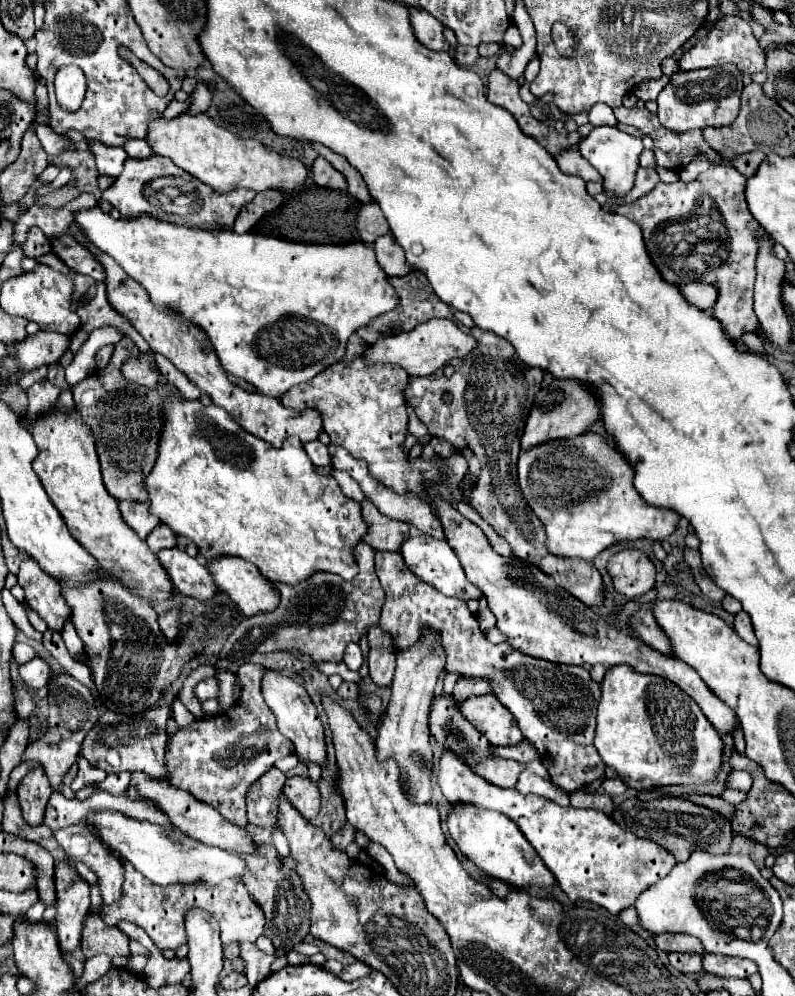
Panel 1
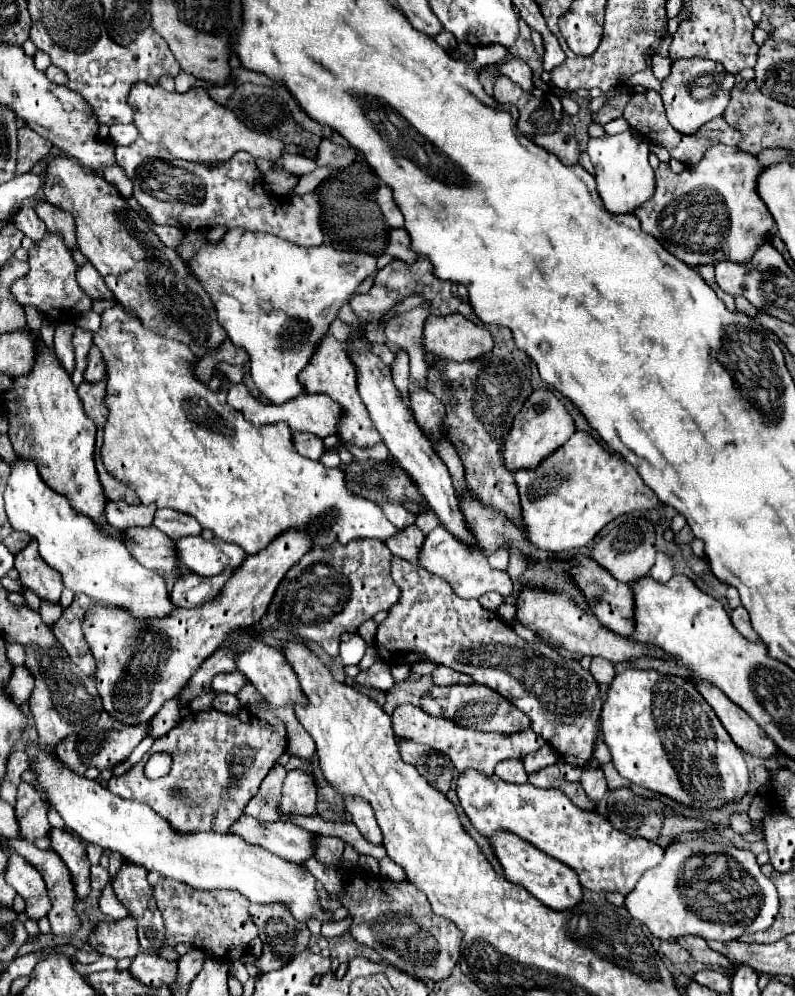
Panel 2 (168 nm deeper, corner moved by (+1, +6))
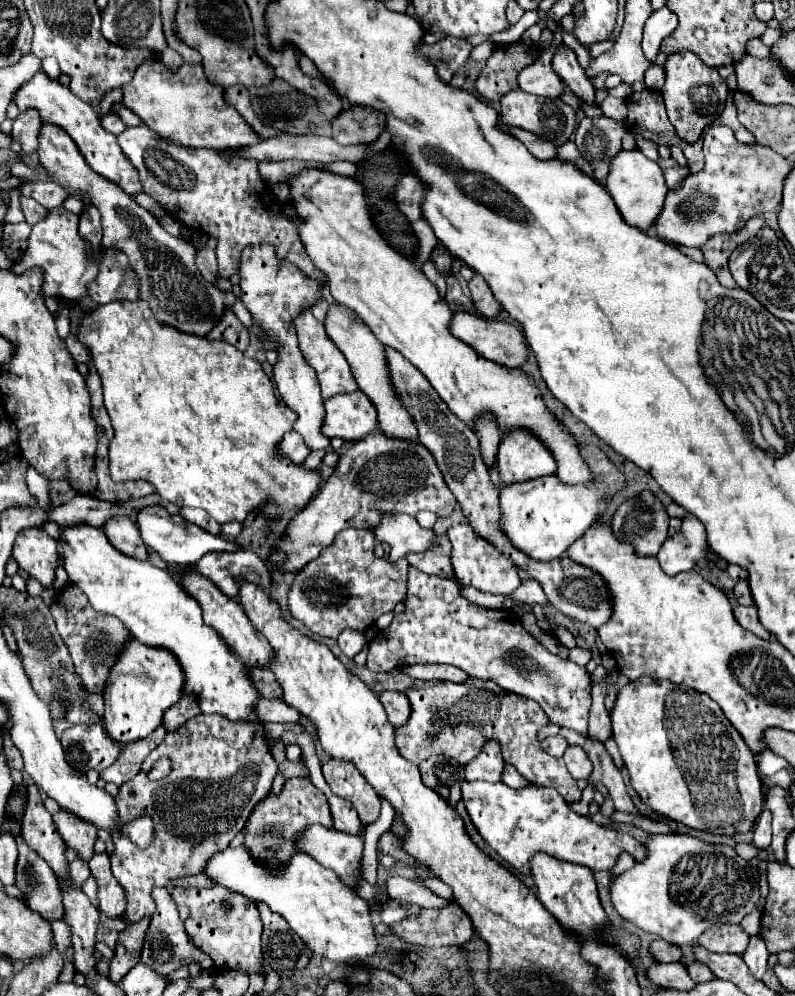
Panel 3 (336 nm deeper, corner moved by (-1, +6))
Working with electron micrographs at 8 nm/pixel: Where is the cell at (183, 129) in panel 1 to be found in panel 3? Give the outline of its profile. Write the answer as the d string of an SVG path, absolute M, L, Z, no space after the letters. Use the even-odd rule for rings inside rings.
M159 58L137 66L133 80L123 86L123 104L133 110L161 138L171 138L191 148L243 148L259 142L259 136L245 118L225 102L223 88L205 78L203 64L181 64L177 72L169 70Z

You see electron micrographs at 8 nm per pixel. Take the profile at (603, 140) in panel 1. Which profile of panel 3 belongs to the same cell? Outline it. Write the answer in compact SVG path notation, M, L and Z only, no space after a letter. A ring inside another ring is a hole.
M623 150L621 154L617 154L617 158L613 158L605 188L611 194L611 198L615 200L625 222L631 226L637 226L643 232L647 232L653 226L653 222L657 220L657 216L661 214L665 196L669 192L659 164L649 160L641 150L633 150L633 152Z

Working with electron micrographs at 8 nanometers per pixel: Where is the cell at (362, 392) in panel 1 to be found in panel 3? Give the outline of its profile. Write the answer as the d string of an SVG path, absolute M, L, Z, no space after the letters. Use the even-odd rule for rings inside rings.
M303 310L297 318L295 318L295 332L297 332L297 338L299 338L299 350L305 358L305 362L309 366L315 368L317 372L317 378L319 378L319 384L321 384L321 394L323 398L331 398L331 396L337 396L337 394L345 394L345 392L355 392L357 388L357 382L353 380L351 376L351 370L349 370L349 364L345 360L345 356L339 352L339 348L333 344L333 340L325 334L325 328L323 328L323 322L319 322L311 310Z

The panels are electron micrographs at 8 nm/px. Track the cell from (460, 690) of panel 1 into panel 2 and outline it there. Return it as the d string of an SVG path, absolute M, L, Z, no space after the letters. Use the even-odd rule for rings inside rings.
M437 666L437 670L433 672L433 682L439 686L453 686L453 684L471 684L473 678L469 678L461 672L455 672L447 666Z

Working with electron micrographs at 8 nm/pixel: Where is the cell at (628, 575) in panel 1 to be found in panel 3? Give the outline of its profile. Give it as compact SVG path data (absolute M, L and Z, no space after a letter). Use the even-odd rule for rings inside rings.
M643 490L635 498L627 498L617 508L611 524L613 524L613 530L615 530L617 538L625 540L625 542L631 542L635 546L635 552L639 556L655 556L659 552L661 544L667 538L667 532L669 532L669 514L665 512L661 500L651 490Z

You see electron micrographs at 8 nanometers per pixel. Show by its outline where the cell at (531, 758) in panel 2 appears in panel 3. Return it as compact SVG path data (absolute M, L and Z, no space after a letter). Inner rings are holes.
M547 736L547 738L543 738L541 740L541 746L543 746L543 750L547 752L547 754L551 754L551 756L555 756L555 758L561 758L563 756L563 752L567 750L567 746L569 746L569 742L563 738L563 736Z

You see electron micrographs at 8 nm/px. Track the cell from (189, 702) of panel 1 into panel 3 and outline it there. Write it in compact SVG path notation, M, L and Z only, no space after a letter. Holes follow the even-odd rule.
M159 726L151 738L143 738L143 742L133 742L131 746L125 746L123 752L119 754L119 758L101 772L101 778L105 782L113 782L117 786L129 782L133 776L137 776L141 772L141 764L143 760L149 756L149 752L153 748L157 748L157 744L163 740L165 730L163 726Z

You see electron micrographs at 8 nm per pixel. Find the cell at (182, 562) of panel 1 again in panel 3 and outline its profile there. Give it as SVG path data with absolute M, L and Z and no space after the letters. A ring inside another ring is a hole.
M117 516L111 518L105 526L103 532L107 534L107 540L111 542L113 548L123 552L125 556L137 558L137 560L147 560L147 546L141 540L139 528L133 524L131 518Z

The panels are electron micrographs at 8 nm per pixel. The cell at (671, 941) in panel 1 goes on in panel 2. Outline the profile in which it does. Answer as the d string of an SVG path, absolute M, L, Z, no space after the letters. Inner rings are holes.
M681 936L677 938L677 942L697 960L697 962L703 962L703 964L719 964L719 966L725 966L725 968L733 968L729 966L729 962L725 962L725 958L721 958L721 954L709 950L707 942L699 936Z

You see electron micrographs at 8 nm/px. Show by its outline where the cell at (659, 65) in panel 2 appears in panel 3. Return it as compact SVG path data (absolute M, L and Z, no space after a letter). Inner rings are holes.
M651 64L647 74L645 74L645 84L649 90L661 90L663 88L663 82L665 82L665 74L663 74L663 68L657 66L657 64Z

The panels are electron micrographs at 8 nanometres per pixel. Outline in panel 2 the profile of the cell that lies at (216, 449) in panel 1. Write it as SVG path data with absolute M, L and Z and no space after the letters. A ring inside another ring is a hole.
M121 306L105 310L101 314L101 320L103 320L101 328L93 334L93 342L103 352L105 366L107 366L107 400L105 402L107 402L107 408L109 408L109 418L107 418L107 424L105 424L105 442L103 442L103 448L101 448L101 456L103 456L103 462L105 462L105 468L109 470L109 474L113 474L119 482L125 482L129 488L133 488L135 494L139 496L141 504L149 506L155 500L157 508L173 508L177 512L193 516L205 530L211 530L215 538L239 544L245 550L245 554L257 554L259 550L267 548L277 536L281 536L287 530L301 530L301 532L309 534L311 542L313 542L313 548L323 548L323 550L329 550L335 542L347 544L347 542L351 542L355 538L377 538L377 540L383 540L383 538L393 536L393 532L397 532L397 528L381 514L381 510L379 510L379 506L375 502L365 500L365 498L353 494L347 488L345 472L341 468L325 468L321 462L315 462L315 460L309 460L309 458L301 456L295 450L291 428L285 422L277 422L277 424L271 424L271 426L259 426L257 428L257 426L249 424L239 410L231 408L225 402L225 388L213 392L205 384L195 380L195 374L193 374L193 354L191 354L191 350L185 344L143 328L141 322L137 322L137 318L133 318ZM325 520L329 520L333 524L329 528L325 528L321 524Z

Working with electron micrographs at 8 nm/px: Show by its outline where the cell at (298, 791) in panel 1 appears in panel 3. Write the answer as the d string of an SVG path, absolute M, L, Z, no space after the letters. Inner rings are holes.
M289 778L283 784L283 790L279 796L269 794L265 796L259 806L253 808L247 824L245 824L245 842L243 846L249 850L255 862L265 864L267 868L279 868L283 862L287 862L291 856L299 852L297 848L297 836L309 828L311 824L321 824L325 828L333 828L333 818L329 812L327 798L321 790L313 786L309 778ZM267 852L273 852L275 856L267 856Z

